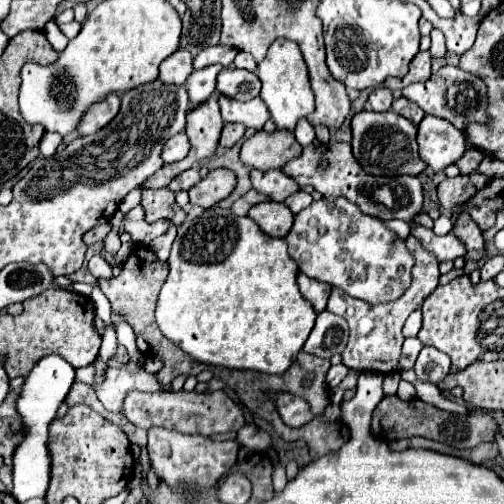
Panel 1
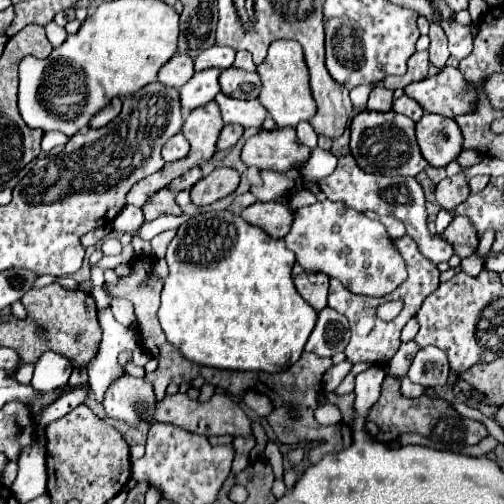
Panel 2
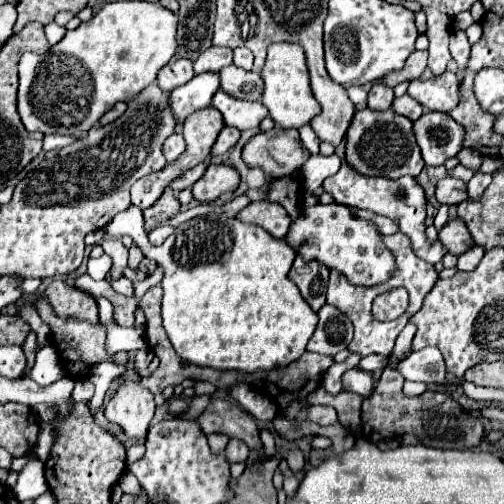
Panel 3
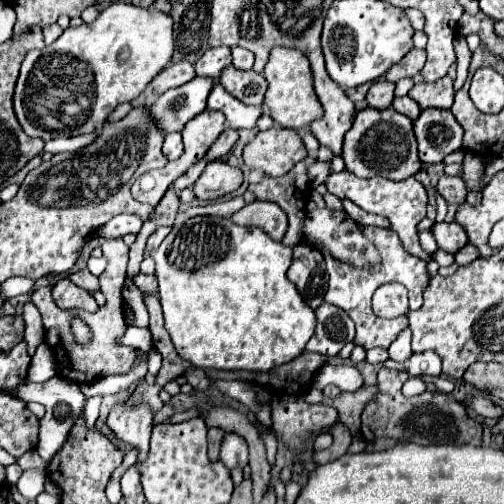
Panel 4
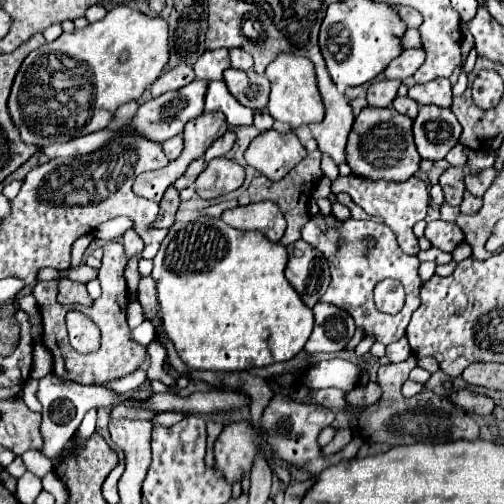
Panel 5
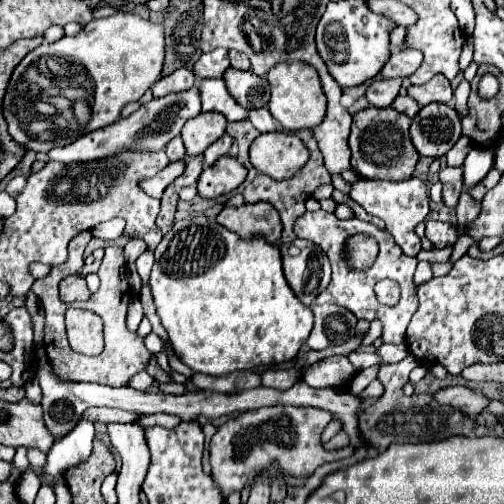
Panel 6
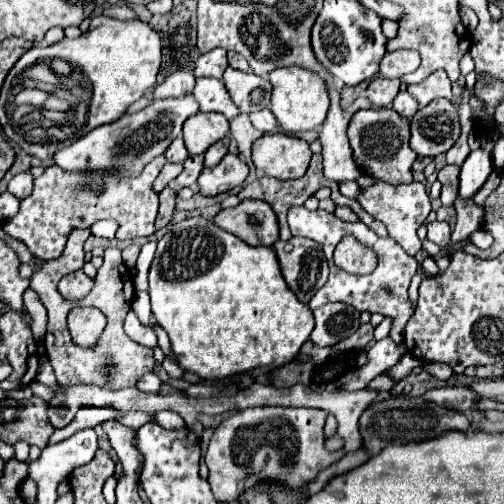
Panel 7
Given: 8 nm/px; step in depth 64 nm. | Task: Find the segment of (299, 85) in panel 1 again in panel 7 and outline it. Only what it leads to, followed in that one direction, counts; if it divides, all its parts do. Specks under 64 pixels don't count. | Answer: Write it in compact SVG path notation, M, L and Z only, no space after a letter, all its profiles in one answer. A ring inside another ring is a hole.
M282 66L270 72L270 84L272 84L270 110L286 134L314 130L324 122L330 106L330 98L324 80L316 72L300 66Z

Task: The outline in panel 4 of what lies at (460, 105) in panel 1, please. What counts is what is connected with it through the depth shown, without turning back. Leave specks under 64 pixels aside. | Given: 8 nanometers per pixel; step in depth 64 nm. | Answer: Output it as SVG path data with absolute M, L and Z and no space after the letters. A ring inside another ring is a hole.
M444 76L436 82L422 82L414 84L408 92L412 100L416 100L422 108L450 108L454 102L454 86L452 78Z

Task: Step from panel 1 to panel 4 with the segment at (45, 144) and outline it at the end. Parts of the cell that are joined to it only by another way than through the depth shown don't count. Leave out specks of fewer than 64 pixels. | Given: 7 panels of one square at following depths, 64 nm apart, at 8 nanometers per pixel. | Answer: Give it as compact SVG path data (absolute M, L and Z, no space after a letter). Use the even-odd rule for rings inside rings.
M84 134L84 136L48 140L46 146L44 146L44 152L50 152L50 154L58 154L58 152L76 152L76 150L80 150L82 146L88 146L94 138L96 138L96 134Z

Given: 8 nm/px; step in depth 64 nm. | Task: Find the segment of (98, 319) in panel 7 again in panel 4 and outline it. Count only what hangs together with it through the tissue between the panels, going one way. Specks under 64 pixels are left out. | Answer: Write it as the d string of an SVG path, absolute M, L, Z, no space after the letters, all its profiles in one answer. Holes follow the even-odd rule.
M74 318L72 320L72 332L74 332L74 336L76 336L76 340L80 342L80 344L86 344L88 340L90 340L90 328L80 320L80 318Z

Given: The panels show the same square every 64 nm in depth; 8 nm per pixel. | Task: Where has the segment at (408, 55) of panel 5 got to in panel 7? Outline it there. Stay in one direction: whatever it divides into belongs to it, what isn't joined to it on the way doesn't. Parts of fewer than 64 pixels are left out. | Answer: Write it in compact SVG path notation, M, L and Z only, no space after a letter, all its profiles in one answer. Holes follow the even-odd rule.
M394 50L388 52L380 62L380 78L402 78L408 72L414 72L420 66L420 54L412 50Z

